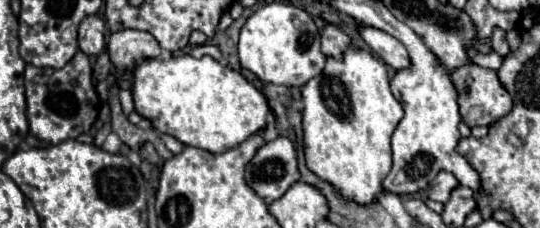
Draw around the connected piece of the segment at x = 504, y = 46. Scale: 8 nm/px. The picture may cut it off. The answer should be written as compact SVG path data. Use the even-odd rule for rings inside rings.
M495 28L495 32L493 32L493 50L503 58L509 54L509 44L507 44L505 32L501 28Z

